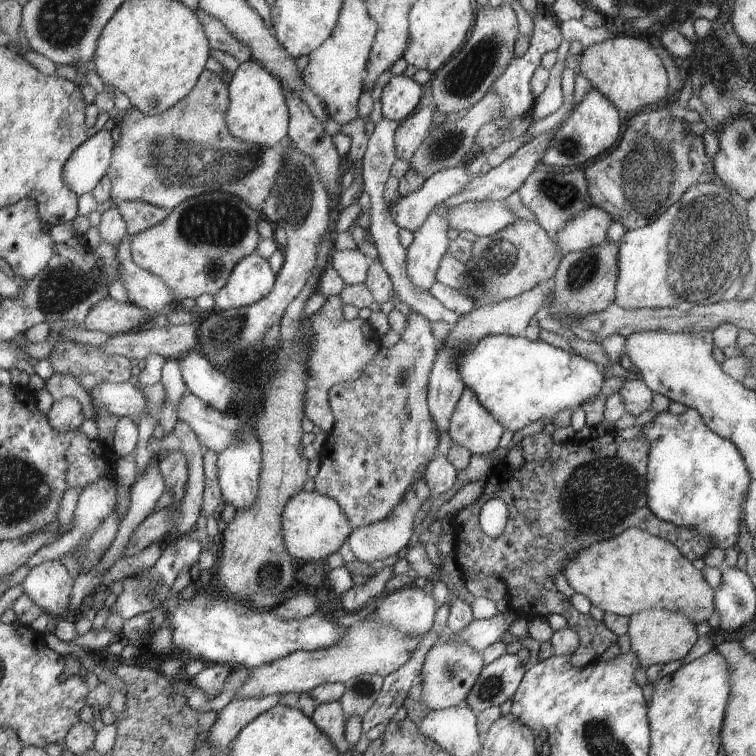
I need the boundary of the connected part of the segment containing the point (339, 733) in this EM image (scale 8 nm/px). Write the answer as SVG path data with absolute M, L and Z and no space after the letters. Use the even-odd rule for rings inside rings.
M340 701L319 704L310 719L324 735L327 735L340 754L348 749L354 749L345 739L345 722L348 718L343 713Z

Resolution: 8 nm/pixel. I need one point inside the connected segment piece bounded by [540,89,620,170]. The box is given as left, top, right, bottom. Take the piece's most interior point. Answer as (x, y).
(594, 123)

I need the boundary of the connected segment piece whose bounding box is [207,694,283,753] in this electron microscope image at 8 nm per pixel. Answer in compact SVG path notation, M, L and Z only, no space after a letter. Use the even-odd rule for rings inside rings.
M281 694L265 697L252 697L251 699L234 699L230 701L219 713L208 732L207 742L214 751L222 752L230 748L239 732L250 724L257 716L269 711L280 704Z

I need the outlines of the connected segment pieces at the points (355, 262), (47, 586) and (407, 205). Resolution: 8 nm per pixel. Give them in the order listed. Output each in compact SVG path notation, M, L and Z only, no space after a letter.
M357 248L351 251L336 251L331 257L329 266L336 270L346 285L362 284L366 280L370 265L377 261L362 254Z
M46 561L32 567L21 585L23 592L48 617L60 619L69 618L70 590L74 581L60 561Z
M464 164L435 172L426 178L418 191L398 199L390 207L390 214L400 228L414 232L427 220L435 206L458 194L474 176L466 173Z

